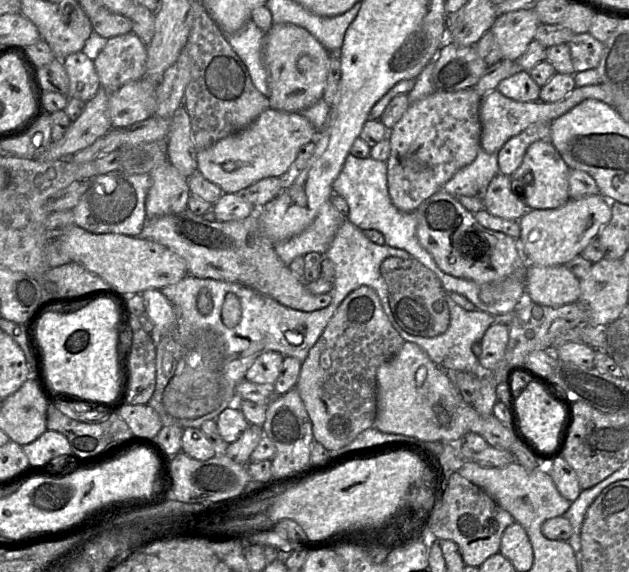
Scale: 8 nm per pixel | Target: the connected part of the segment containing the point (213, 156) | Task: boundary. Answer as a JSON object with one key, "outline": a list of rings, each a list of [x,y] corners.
{"outline":[[[268,108],[246,128],[197,151],[197,170],[224,194],[235,194],[261,179],[286,177],[292,171],[300,147],[313,142],[317,134],[318,131],[301,113]]]}

